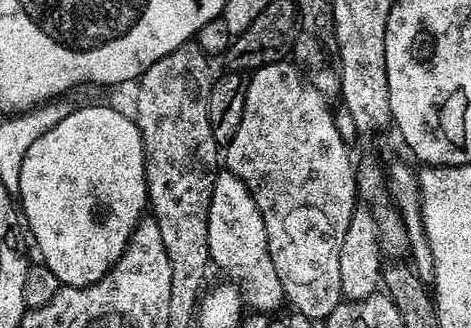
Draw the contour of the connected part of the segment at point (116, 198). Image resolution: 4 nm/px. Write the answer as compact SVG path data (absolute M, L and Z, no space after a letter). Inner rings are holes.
M79 106L77 111L68 113L60 125L52 125L48 133L36 137L32 145L28 148L28 153L24 153L24 161L20 165L20 177L16 188L16 199L20 204L20 215L30 226L30 235L34 238L34 243L38 246L41 262L45 263L52 273L56 273L59 284L67 287L87 287L92 283L98 283L99 280L109 273L114 262L122 256L122 251L126 248L126 242L134 232L134 226L143 216L142 209L148 205L148 174L144 171L144 149L142 148L142 134L138 128L137 122L130 119L122 111L117 111L114 107L86 107Z

